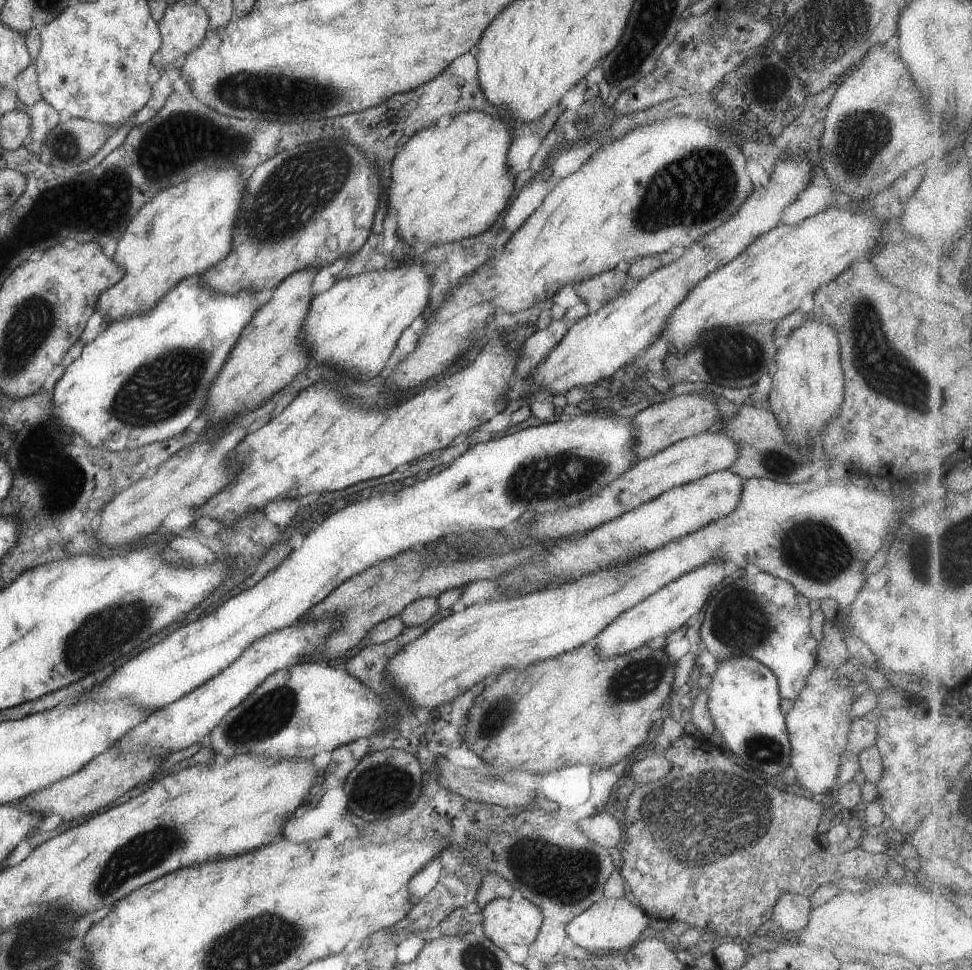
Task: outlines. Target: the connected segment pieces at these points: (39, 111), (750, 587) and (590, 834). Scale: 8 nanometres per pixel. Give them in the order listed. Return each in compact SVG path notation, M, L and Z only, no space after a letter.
M42 98L39 99L35 104L31 106L31 113L30 113L30 131L27 138L30 140L26 144L26 149L32 153L33 155L39 155L40 152L44 149L44 142L47 133L57 124L59 123L58 114L55 109L52 109L49 104L47 104Z
M761 571L743 575L717 590L707 604L700 641L717 661L743 653L769 667L776 676L780 698L795 700L817 660L818 642L809 633L812 612L807 604L808 600L784 580Z
M599 813L591 818L581 818L577 828L585 838L597 842L600 847L611 848L617 846L621 836L621 826L611 816Z

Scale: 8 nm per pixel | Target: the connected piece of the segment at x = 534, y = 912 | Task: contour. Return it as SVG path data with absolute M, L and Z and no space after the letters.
M497 897L489 901L480 913L484 935L502 949L509 944L530 945L542 923L539 908L525 899L513 902Z

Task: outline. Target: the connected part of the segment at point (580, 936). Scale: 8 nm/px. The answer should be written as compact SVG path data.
M601 898L574 916L565 925L563 929L566 935L563 938L563 944L557 950L557 954L565 953L575 945L588 952L627 948L639 938L639 934L648 926L648 920L649 917L639 906L633 905L626 899Z

